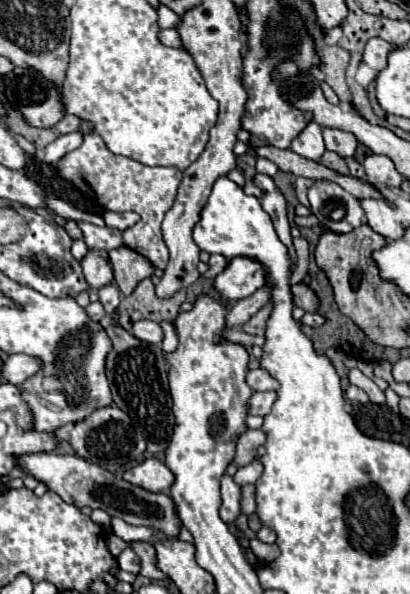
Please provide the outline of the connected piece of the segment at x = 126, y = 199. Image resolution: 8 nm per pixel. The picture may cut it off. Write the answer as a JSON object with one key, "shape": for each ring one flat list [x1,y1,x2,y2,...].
{"shape":[[92,133,90,137,84,137,84,143,80,145,80,149,76,149,76,151,72,151,66,157,60,159,58,171,60,171,60,175,64,179,72,181,86,197,98,201,102,209,138,213,140,221,134,227,122,232,124,244,128,248,138,251,140,255,144,255,154,267,164,269,168,265,168,249,166,249,166,243,162,241,162,217,166,215,166,211,174,203,176,189,178,189,178,185,182,181,182,171,180,169,174,169,174,167,148,167,148,165,142,165,140,161,134,161,130,157,114,155,114,153,110,153,110,149,106,149,106,143,102,141,102,137,98,133]]}

